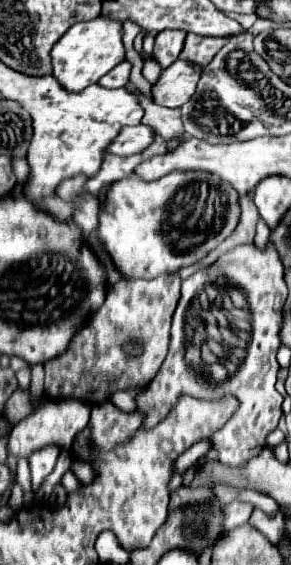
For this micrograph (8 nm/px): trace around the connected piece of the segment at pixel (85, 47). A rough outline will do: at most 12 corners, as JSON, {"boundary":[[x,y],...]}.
{"boundary":[[74,24],[52,48],[68,92],[96,84],[124,60],[122,24]]}

